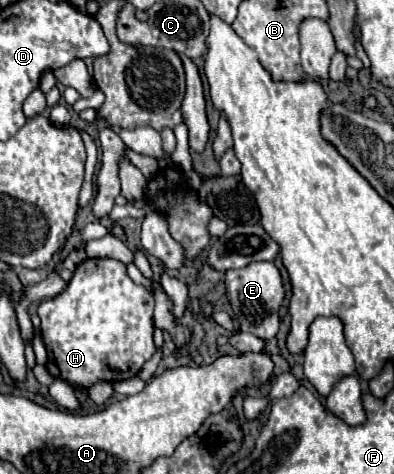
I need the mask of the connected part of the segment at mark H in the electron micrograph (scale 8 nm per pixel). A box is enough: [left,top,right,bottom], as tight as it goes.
[38,259,154,389]

